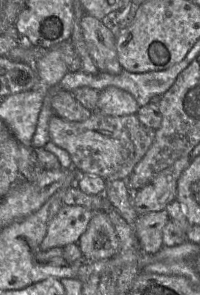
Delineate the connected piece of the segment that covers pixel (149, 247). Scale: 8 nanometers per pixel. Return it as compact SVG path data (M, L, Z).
M166 209L159 212L149 212L139 216L134 229L141 250L148 254L156 254L163 245L163 228L170 220Z

